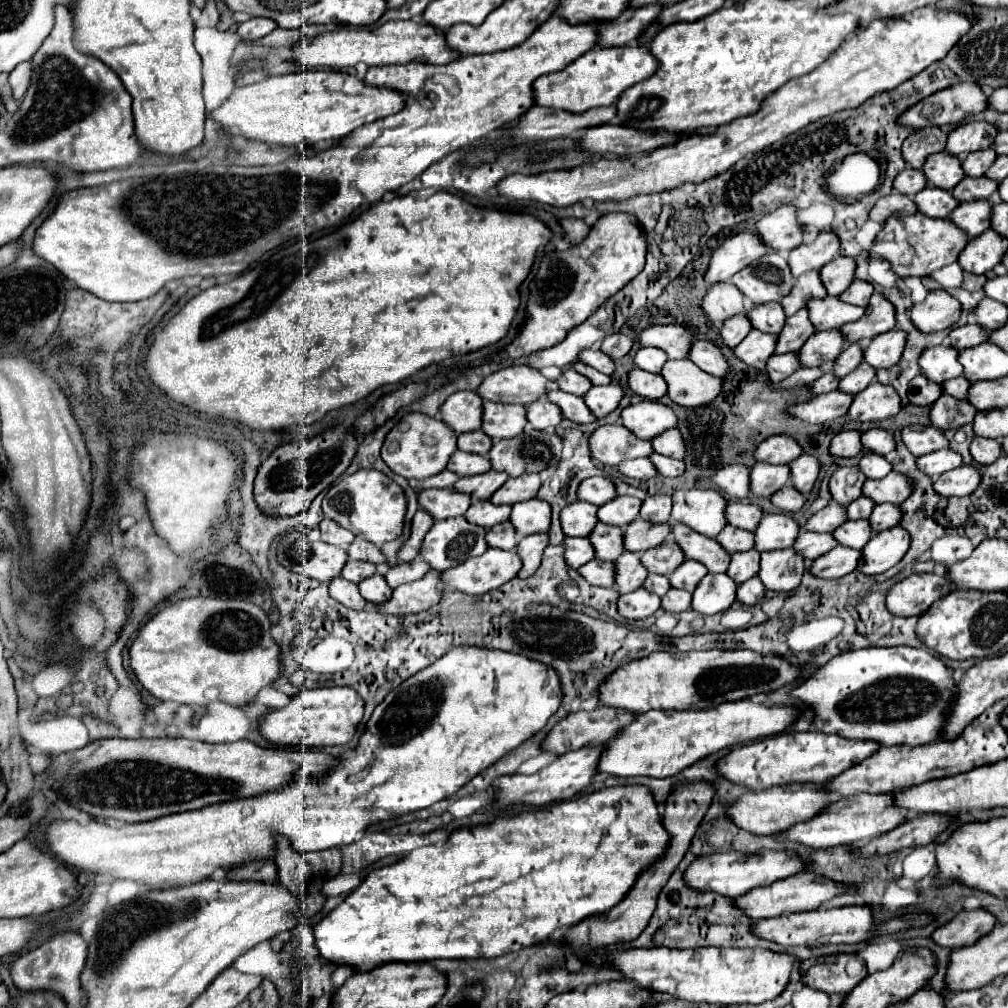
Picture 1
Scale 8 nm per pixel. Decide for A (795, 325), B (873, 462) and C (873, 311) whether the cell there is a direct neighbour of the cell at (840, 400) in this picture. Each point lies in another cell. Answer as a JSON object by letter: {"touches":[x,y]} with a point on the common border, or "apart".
{"A":"apart","B":"apart","C":"apart"}

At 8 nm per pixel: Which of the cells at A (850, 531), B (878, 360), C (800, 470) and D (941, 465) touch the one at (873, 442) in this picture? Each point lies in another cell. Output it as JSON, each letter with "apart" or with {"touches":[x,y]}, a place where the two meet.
{"A":"apart","B":"apart","C":"apart","D":"apart"}

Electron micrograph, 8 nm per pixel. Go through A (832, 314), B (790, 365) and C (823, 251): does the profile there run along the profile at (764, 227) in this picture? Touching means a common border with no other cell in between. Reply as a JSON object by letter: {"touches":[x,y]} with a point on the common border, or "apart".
{"A":"apart","B":"apart","C":{"touches":[794,247]}}

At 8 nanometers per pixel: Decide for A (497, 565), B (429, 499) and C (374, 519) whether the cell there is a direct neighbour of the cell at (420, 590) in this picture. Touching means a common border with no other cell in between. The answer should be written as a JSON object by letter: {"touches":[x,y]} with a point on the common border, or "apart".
{"A":{"touches":[441,581]},"B":"apart","C":"apart"}

